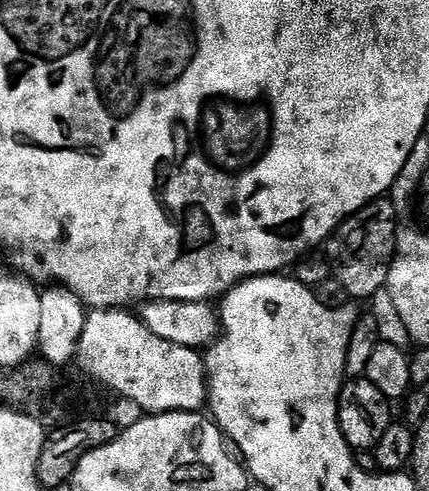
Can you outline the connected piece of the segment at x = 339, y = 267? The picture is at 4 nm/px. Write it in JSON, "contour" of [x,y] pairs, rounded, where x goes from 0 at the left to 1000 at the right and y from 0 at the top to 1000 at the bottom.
{"contour":[[[911,401],[881,403],[795,452],[765,487],[760,515],[774,540],[774,556],[807,587],[814,609],[865,611],[883,589],[902,585],[909,546],[923,519],[923,442],[928,430]]]}

